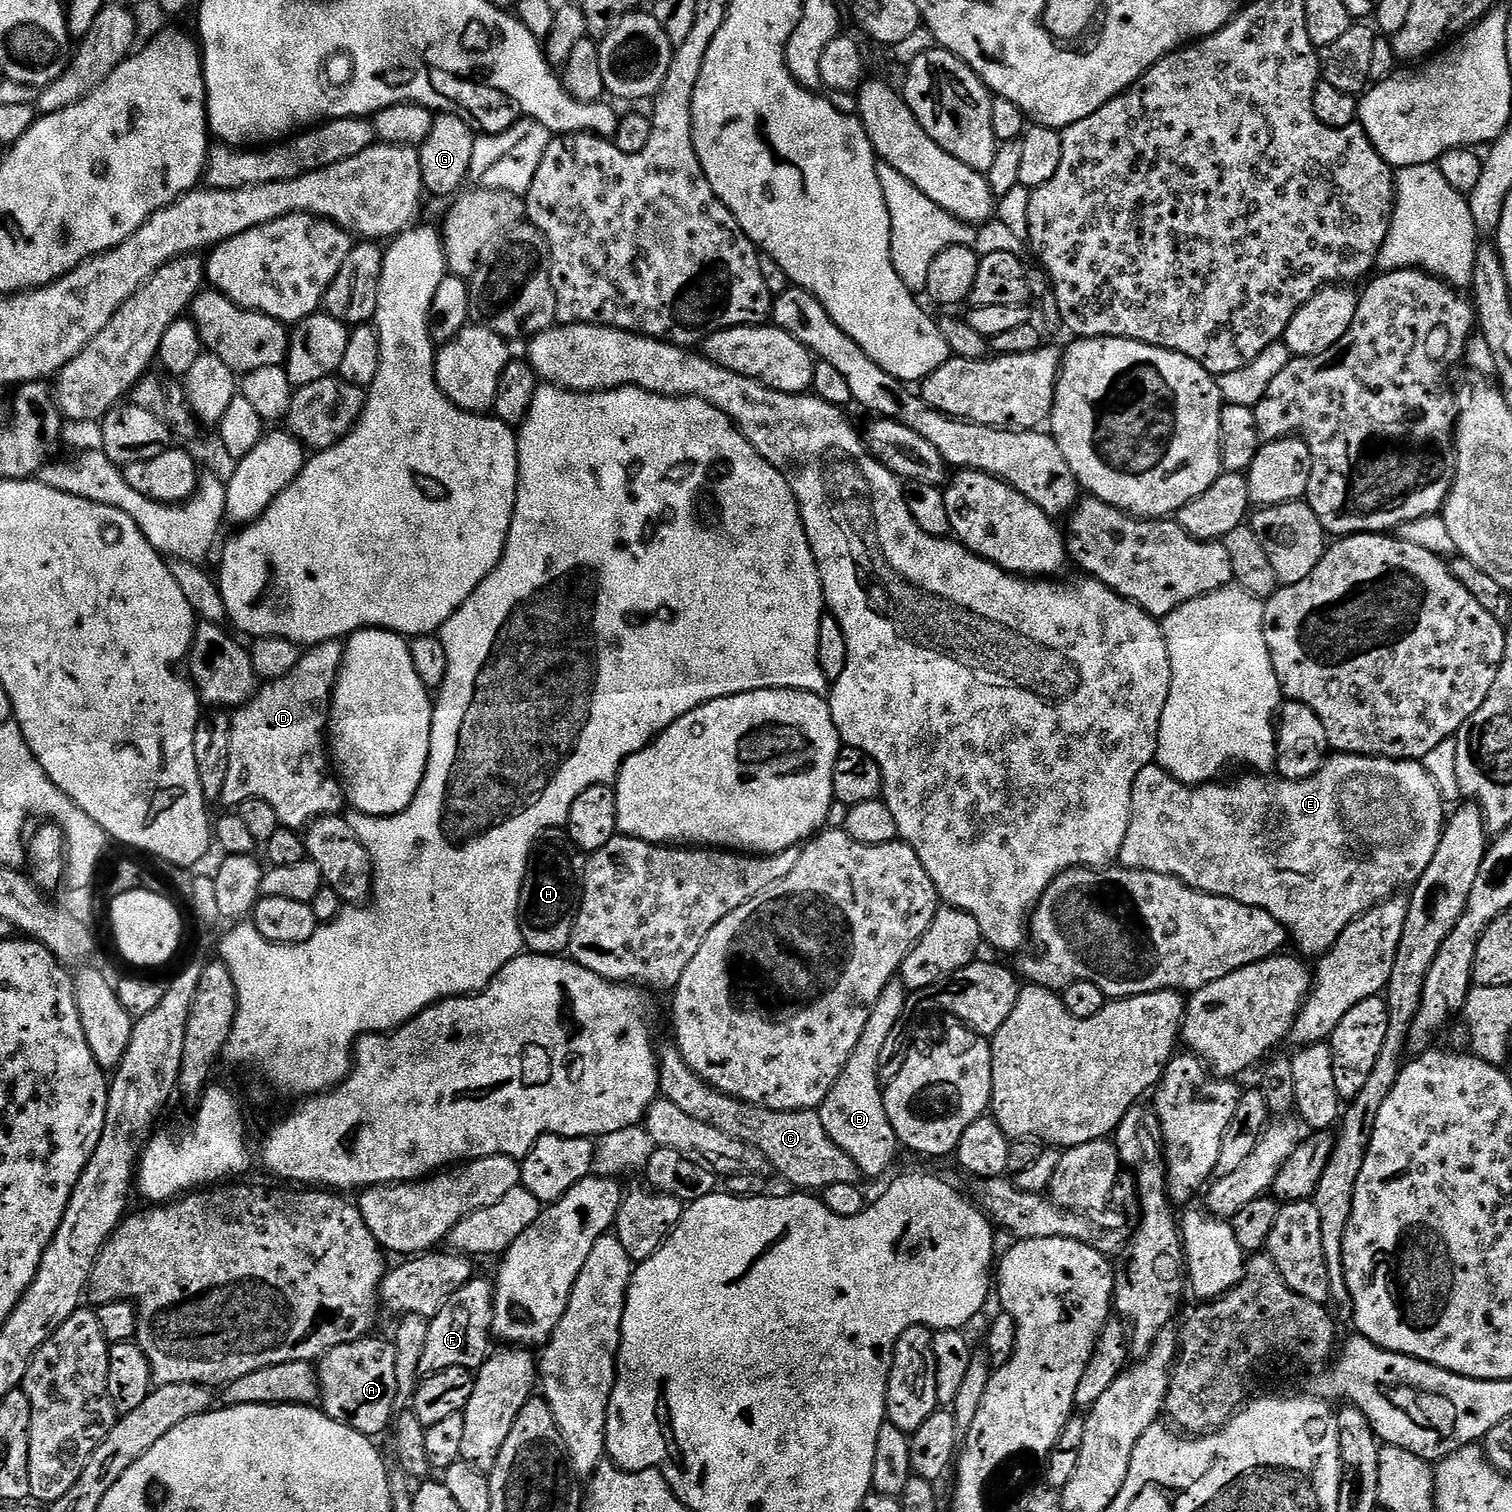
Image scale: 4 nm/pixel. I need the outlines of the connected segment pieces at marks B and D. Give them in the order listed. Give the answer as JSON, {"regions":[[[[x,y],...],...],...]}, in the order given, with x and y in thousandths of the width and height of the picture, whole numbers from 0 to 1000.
{"regions":[[[[594,647],[589,649],[586,655],[583,655],[583,660],[578,663],[575,676],[573,676],[573,681],[570,681],[570,687],[567,688],[562,702],[560,704],[554,716],[552,716],[549,724],[546,724],[541,733],[544,745],[546,745],[546,750],[549,750],[550,755],[557,761],[560,761],[562,766],[565,766],[569,777],[571,779],[583,777],[593,767],[594,755],[591,745],[589,745],[589,739],[586,737],[581,700],[583,700],[583,692],[586,692],[586,687],[589,687],[589,684],[591,684],[591,681],[596,679],[599,674],[598,667],[601,661],[601,653]]],[[[224,423],[206,427],[199,433],[197,440],[192,443],[192,446],[175,452],[165,465],[155,469],[152,488],[152,507],[149,509],[149,520],[146,526],[149,535],[158,535],[159,531],[165,528],[175,529],[181,533],[181,538],[184,538],[187,547],[196,549],[204,548],[213,540],[221,540],[228,536],[228,522],[218,507],[218,497],[216,494],[220,457],[222,456],[222,446],[225,445],[227,435],[228,426]]]]}

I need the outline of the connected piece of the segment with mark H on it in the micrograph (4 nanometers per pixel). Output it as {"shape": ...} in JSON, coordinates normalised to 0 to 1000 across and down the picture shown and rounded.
{"shape":[[[366,549],[359,551],[354,556],[351,569],[344,589],[344,617],[347,627],[355,632],[375,630],[380,610],[384,604],[389,566],[376,554],[375,550]]]}

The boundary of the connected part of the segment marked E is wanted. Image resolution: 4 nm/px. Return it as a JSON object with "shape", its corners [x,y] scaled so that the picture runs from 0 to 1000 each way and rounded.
{"shape":[[[881,499],[876,506],[863,516],[847,516],[844,512],[823,512],[813,519],[802,517],[786,520],[779,517],[771,508],[763,504],[759,505],[750,515],[750,522],[747,528],[747,546],[745,549],[745,557],[742,557],[742,562],[739,569],[741,574],[758,575],[763,578],[771,578],[786,585],[793,590],[803,591],[808,594],[813,594],[816,597],[821,597],[824,599],[829,599],[832,602],[837,602],[847,612],[851,615],[854,624],[858,624],[859,632],[862,634],[872,634],[882,626],[884,621],[902,603],[905,603],[909,598],[915,595],[920,595],[927,589],[931,589],[938,583],[941,577],[946,572],[946,568],[951,562],[952,556],[954,553],[956,544],[956,531],[952,526],[949,515],[944,511],[938,503],[920,503],[916,500],[893,500]]]}

